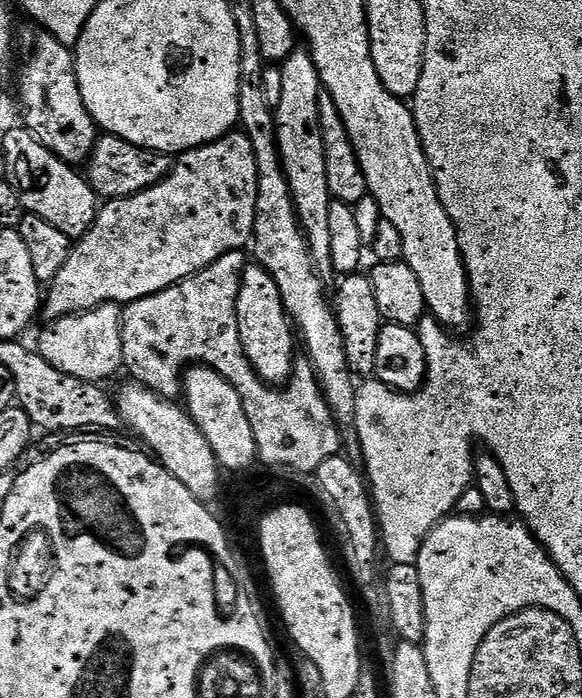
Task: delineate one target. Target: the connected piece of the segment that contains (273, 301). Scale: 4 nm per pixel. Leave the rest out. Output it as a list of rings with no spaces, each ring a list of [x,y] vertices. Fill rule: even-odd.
[[[249,263],[238,294],[239,338],[248,361],[264,383],[282,386],[292,376],[296,361],[294,330],[274,278],[259,263]],[[293,332],[293,336],[292,336]]]

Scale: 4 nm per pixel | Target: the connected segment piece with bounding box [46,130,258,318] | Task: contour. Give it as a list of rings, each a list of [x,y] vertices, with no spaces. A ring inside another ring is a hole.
[[[236,130],[224,137],[223,140],[217,140],[214,144],[203,144],[201,148],[193,148],[191,152],[185,152],[179,157],[178,163],[173,167],[172,173],[168,179],[160,184],[155,184],[153,188],[147,188],[145,192],[139,192],[133,196],[125,196],[119,200],[109,200],[97,211],[96,223],[85,236],[79,241],[78,247],[71,253],[69,260],[62,267],[61,272],[50,283],[46,292],[46,312],[52,315],[52,318],[62,316],[74,316],[82,312],[92,312],[95,308],[100,308],[103,304],[115,304],[117,306],[127,306],[135,300],[141,300],[147,296],[158,294],[170,286],[180,284],[183,280],[189,280],[190,277],[210,266],[216,259],[223,256],[229,256],[232,252],[239,252],[247,249],[253,243],[254,233],[256,231],[256,207],[258,206],[258,166],[254,158],[252,143],[243,131]]]

